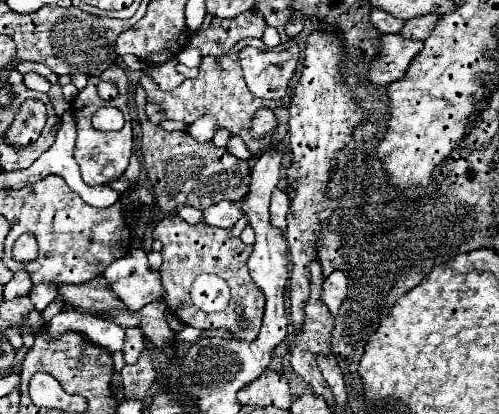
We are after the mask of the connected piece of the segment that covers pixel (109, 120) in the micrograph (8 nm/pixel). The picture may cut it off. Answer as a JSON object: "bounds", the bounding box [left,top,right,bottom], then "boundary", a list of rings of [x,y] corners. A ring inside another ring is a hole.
{"bounds":[92,107,125,131],"boundary":[[[112,107],[100,108],[92,117],[92,125],[101,131],[118,131],[124,126],[125,119],[120,110]]]}

